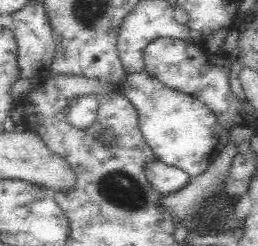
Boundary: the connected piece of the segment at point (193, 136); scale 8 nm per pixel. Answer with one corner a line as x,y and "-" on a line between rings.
146,69
127,73
118,88
138,110
144,140
160,161
178,166
194,177
216,159
229,130
218,122
214,110
202,100
182,90
172,89

